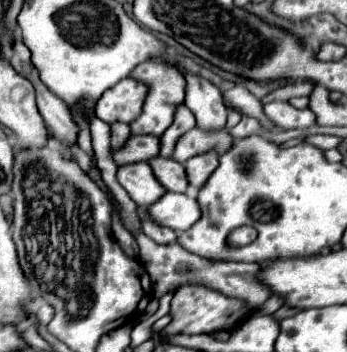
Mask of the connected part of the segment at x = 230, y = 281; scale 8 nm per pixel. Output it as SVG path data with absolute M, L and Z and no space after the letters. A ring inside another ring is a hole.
M134 233L138 245L140 245L140 261L146 267L150 281L152 281L152 293L154 299L162 299L164 293L174 293L180 285L188 285L188 283L198 283L224 293L230 299L240 299L248 309L258 309L268 297L270 293L260 287L258 283L254 283L254 271L258 269L256 263L234 263L234 261L212 261L212 259L204 259L200 255L194 255L190 251L186 251L184 247L180 247L178 243L172 245L158 245L154 243L150 237L146 235L138 235Z

